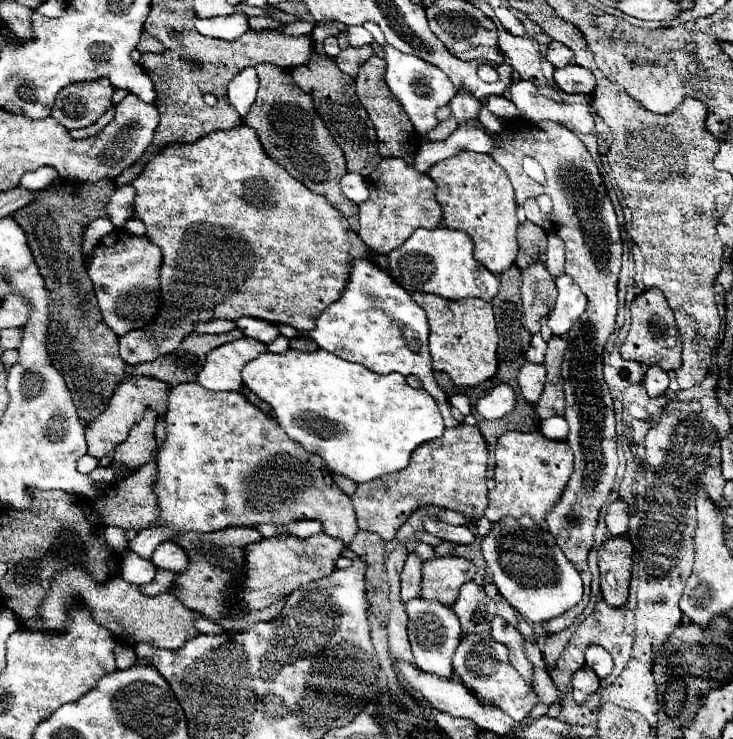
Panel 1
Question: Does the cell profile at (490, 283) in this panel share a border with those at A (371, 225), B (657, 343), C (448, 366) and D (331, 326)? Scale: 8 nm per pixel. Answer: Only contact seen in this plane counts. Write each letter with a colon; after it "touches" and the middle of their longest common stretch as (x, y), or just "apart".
A: touches (411, 234)
B: apart
C: touches (450, 298)
D: touches (400, 284)

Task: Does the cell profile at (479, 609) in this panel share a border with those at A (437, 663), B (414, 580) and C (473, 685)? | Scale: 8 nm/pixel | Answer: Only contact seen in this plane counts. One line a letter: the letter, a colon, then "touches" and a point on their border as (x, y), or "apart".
A: touches (457, 619)
B: apart
C: touches (473, 633)

